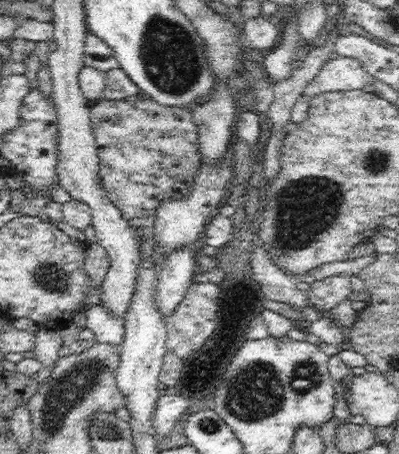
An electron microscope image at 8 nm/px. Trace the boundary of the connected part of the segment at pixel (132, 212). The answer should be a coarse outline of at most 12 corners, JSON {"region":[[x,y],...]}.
{"region":[[139,92],[89,112],[99,174],[126,220],[188,194],[191,111]]}

